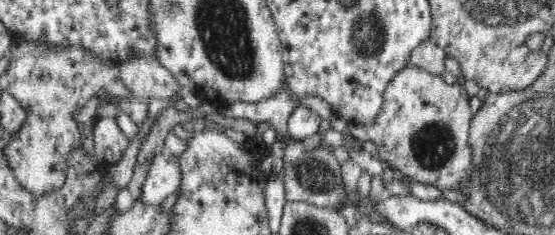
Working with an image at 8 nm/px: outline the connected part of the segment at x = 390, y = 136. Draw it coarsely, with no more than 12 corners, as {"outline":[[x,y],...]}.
{"outline":[[407,63],[373,127],[376,143],[407,182],[461,192],[474,171],[473,119],[459,82]]}

